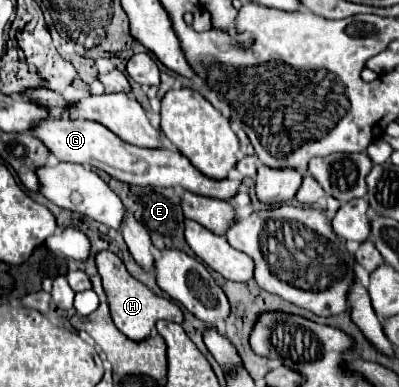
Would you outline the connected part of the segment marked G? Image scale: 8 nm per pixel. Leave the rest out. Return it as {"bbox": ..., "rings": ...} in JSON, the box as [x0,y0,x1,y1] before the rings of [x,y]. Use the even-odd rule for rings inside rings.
{"bbox":[32,118,240,200],"rings":[[[44,118],[38,124],[32,126],[32,136],[42,140],[44,146],[50,150],[52,156],[56,156],[60,162],[76,162],[92,168],[100,168],[108,172],[110,176],[124,180],[126,184],[142,184],[142,186],[164,186],[164,188],[184,188],[188,192],[196,192],[200,196],[210,196],[218,200],[230,200],[238,194],[240,180],[224,178],[224,180],[212,180],[208,176],[202,176],[200,170],[196,170],[186,156],[180,152],[170,150],[152,150],[152,148],[138,148],[128,142],[120,142],[116,134],[112,134],[106,126],[96,124],[92,120],[72,120],[72,118]]]}

